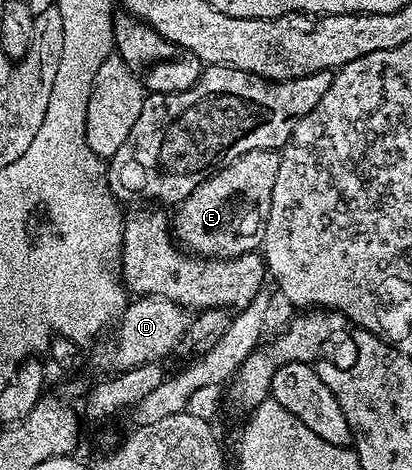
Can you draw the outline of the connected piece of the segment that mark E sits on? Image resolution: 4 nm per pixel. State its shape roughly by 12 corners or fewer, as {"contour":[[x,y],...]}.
{"contour":[[279,150],[251,151],[175,208],[175,238],[212,257],[255,252]]}

